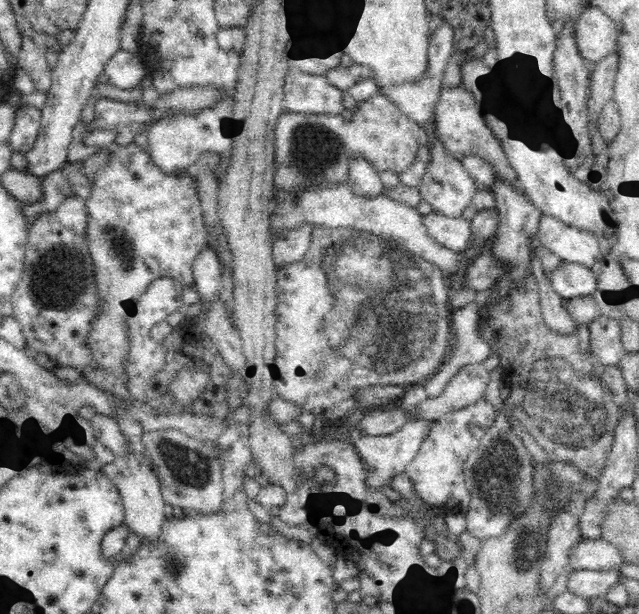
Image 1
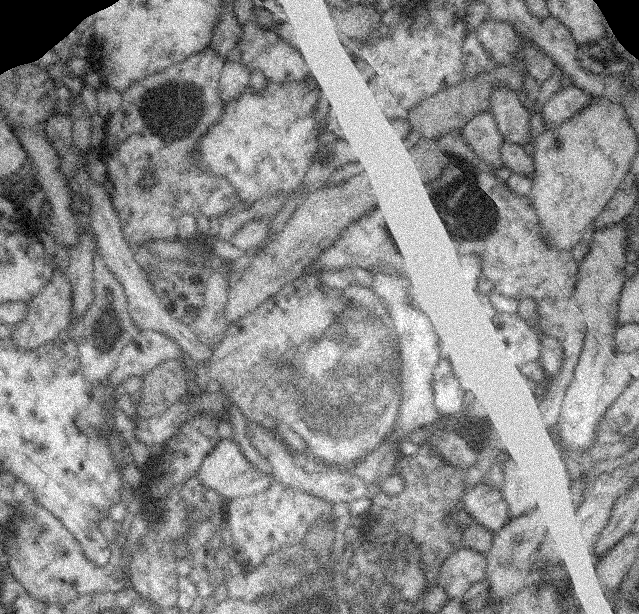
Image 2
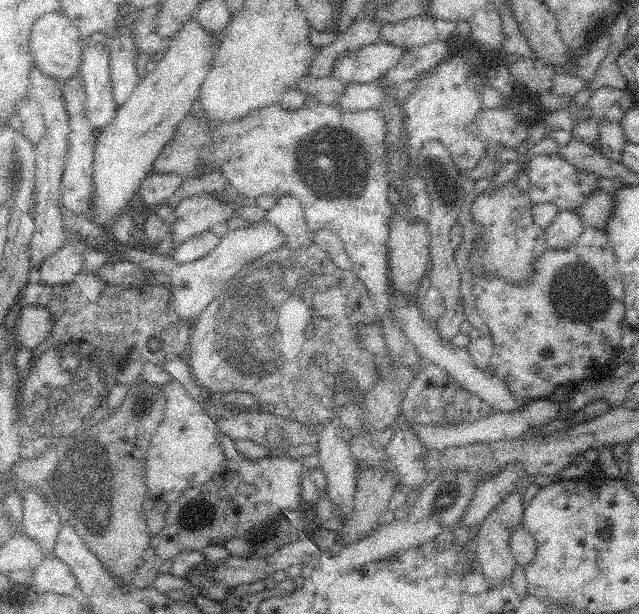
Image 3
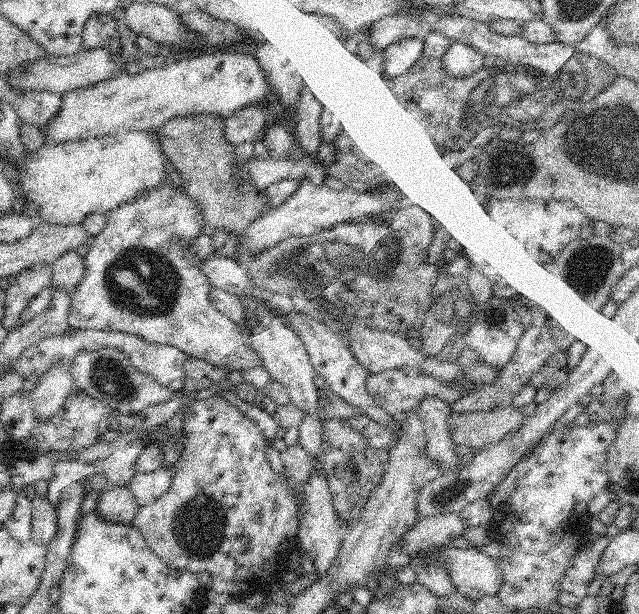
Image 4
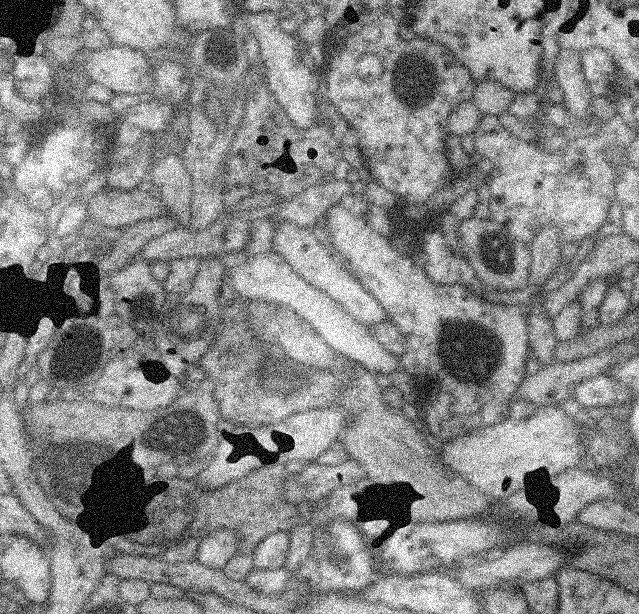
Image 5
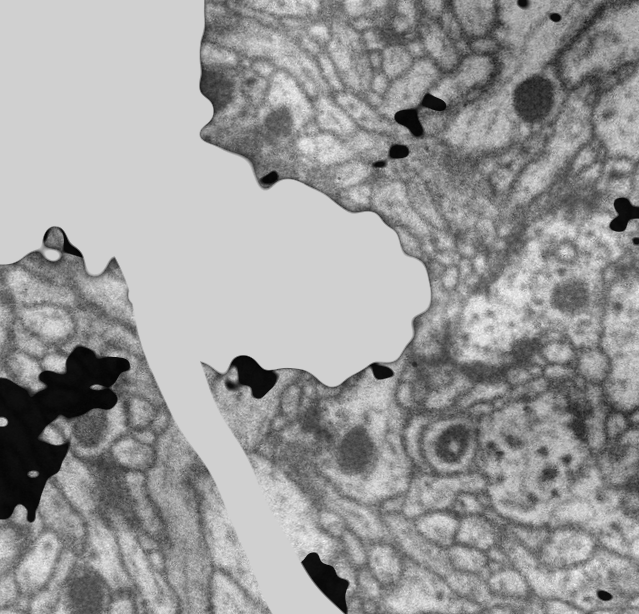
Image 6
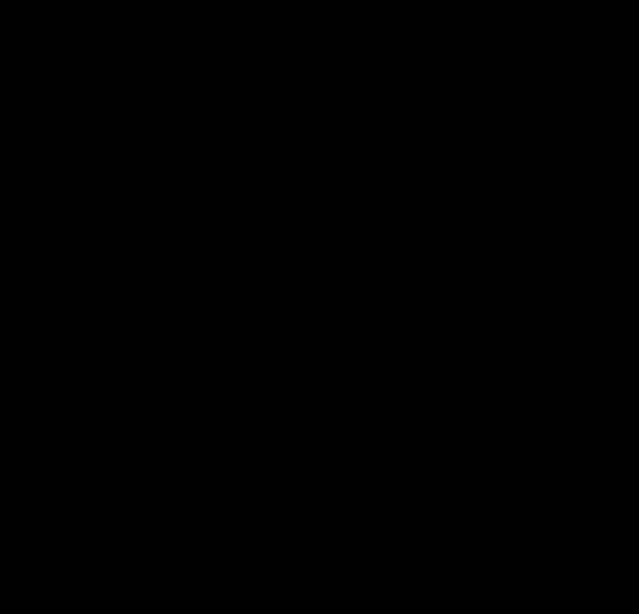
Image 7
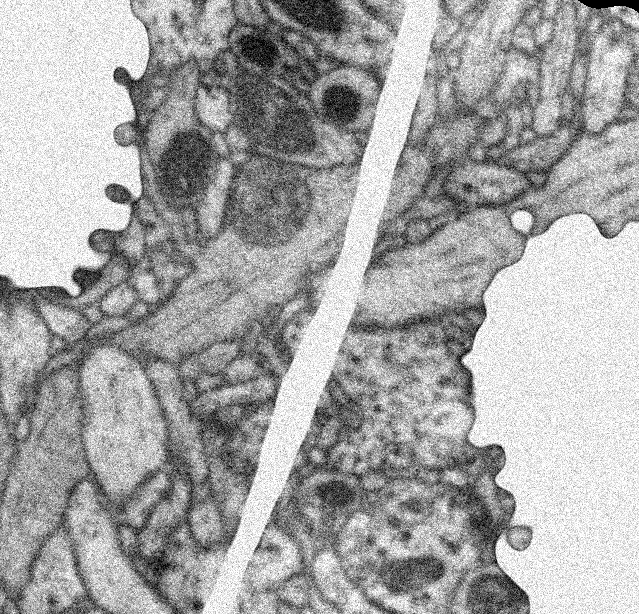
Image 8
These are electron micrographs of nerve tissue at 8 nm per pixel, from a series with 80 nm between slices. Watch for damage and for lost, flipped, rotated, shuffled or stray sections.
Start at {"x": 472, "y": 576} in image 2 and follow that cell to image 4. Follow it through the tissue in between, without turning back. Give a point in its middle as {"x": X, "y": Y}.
{"x": 461, "y": 60}

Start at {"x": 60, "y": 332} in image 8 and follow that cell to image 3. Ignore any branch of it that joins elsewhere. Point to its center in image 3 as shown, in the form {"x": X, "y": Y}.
{"x": 156, "y": 189}

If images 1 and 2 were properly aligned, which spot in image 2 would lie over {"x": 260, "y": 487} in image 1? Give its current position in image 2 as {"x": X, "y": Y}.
{"x": 138, "y": 390}

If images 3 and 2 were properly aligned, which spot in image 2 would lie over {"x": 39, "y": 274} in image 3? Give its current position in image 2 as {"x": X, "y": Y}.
{"x": 498, "y": 525}

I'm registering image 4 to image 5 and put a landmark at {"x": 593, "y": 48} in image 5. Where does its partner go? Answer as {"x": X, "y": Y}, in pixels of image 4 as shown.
{"x": 18, "y": 540}

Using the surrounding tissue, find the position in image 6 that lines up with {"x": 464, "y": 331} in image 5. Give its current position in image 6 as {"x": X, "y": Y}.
{"x": 374, "y": 440}

